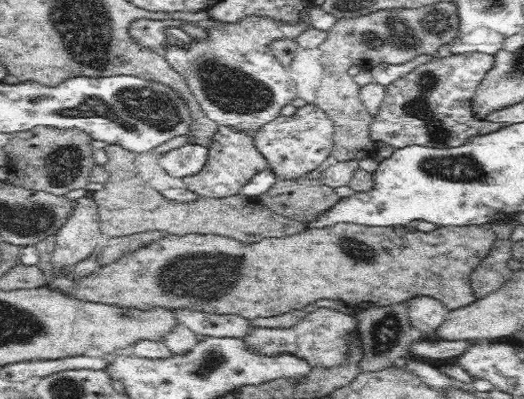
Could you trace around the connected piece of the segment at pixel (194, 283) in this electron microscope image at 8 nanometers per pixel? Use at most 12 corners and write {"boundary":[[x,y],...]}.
{"boundary":[[352,224],[244,243],[157,234],[43,284],[136,311],[277,316],[480,299],[499,233]]}

